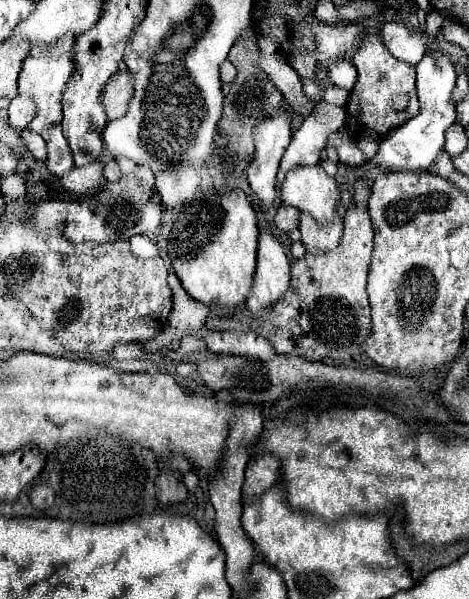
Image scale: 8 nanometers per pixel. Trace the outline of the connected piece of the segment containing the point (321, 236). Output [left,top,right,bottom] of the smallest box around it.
[299,214,343,254]

